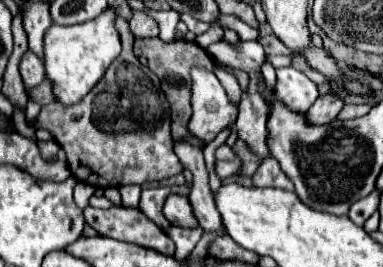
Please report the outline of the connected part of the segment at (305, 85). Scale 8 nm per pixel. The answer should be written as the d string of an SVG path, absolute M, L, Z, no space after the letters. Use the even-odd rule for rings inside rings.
M293 66L277 68L277 98L295 112L307 112L317 98L317 88L309 86L309 78Z

